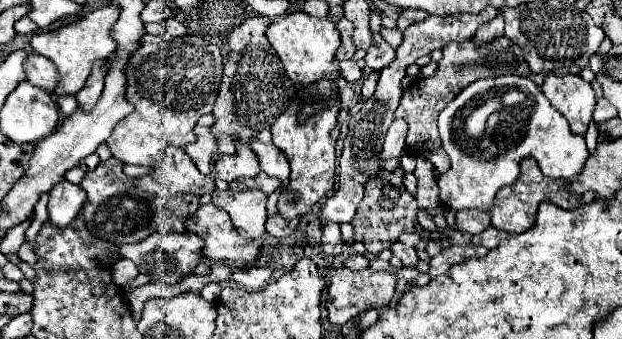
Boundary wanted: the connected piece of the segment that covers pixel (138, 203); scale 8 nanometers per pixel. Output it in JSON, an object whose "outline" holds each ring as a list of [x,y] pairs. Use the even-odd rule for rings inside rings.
{"outline":[[[115,157],[109,161],[99,163],[93,171],[85,175],[81,181],[81,187],[87,193],[87,201],[83,205],[83,219],[91,235],[97,239],[121,245],[121,243],[139,243],[143,237],[155,233],[155,231],[175,231],[183,233],[185,231],[185,221],[189,215],[193,215],[199,207],[199,197],[197,195],[187,195],[187,197],[167,197],[165,207],[157,201],[159,197],[153,197],[151,193],[141,191],[133,179],[129,179],[123,173],[123,163]]]}

